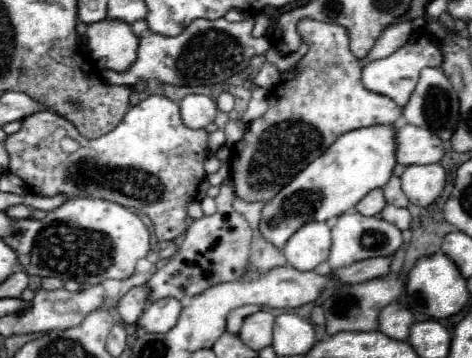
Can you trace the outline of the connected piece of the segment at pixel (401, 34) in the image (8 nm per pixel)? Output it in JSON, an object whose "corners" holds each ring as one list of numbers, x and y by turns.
{"corners":[[399,19,397,23,389,25,383,35,377,39,375,47,371,49,371,53,367,55,367,59,361,61,361,65,373,61,373,59,383,59,383,57,389,57,393,51,397,51,397,47,403,47,409,39,409,35,413,33,413,27,411,27,411,21,407,19]]}

